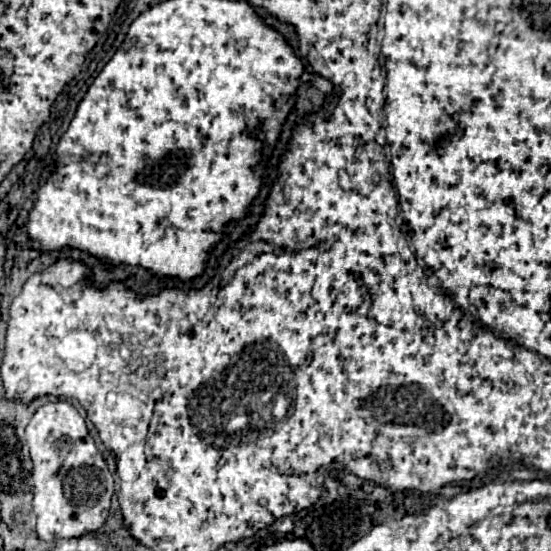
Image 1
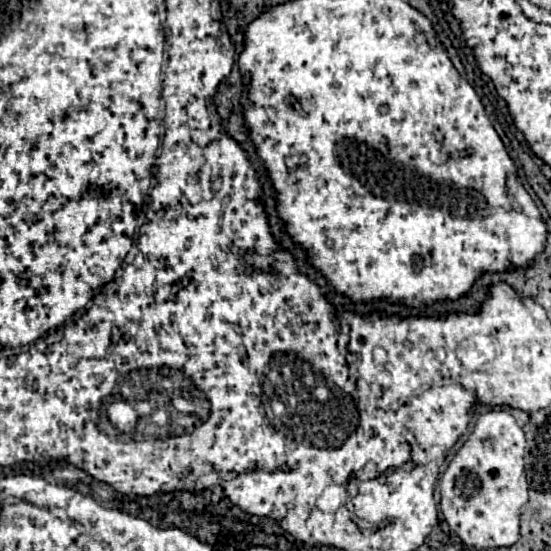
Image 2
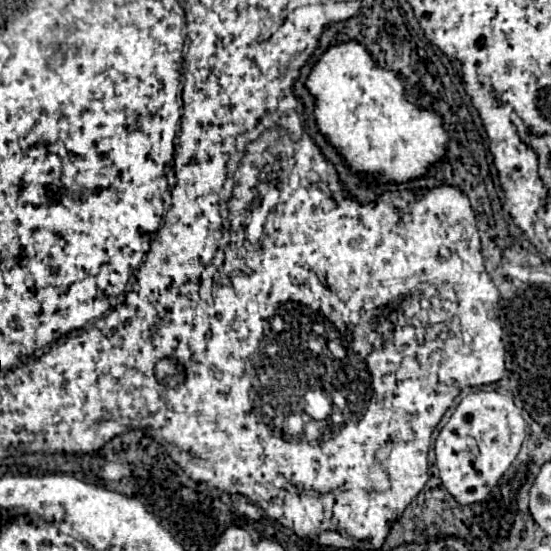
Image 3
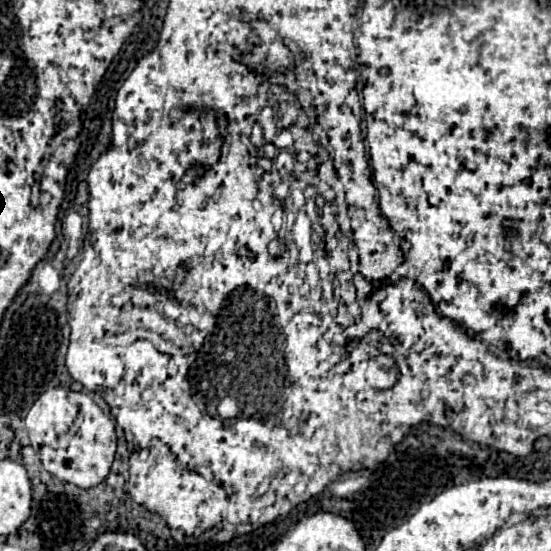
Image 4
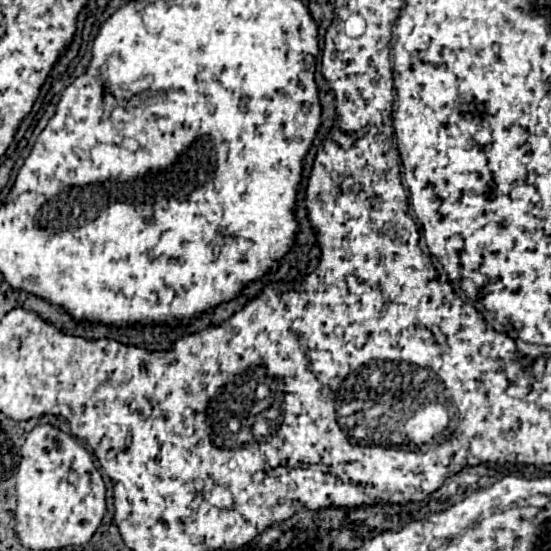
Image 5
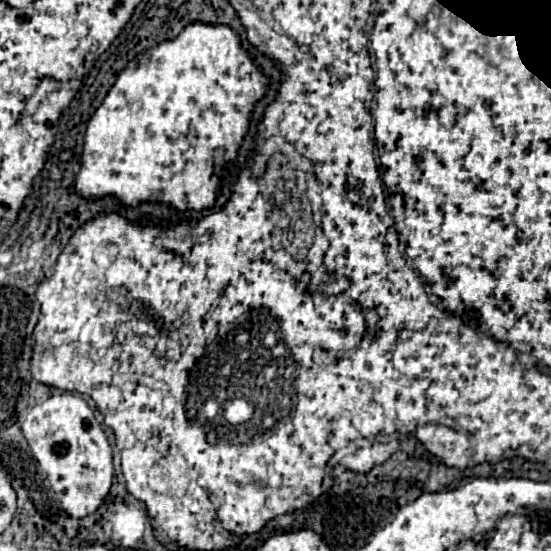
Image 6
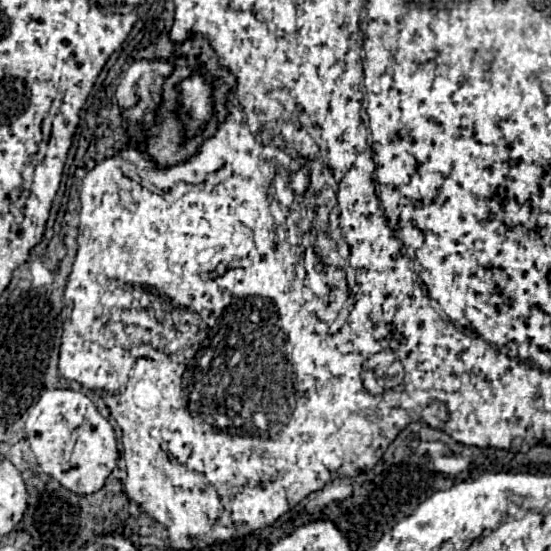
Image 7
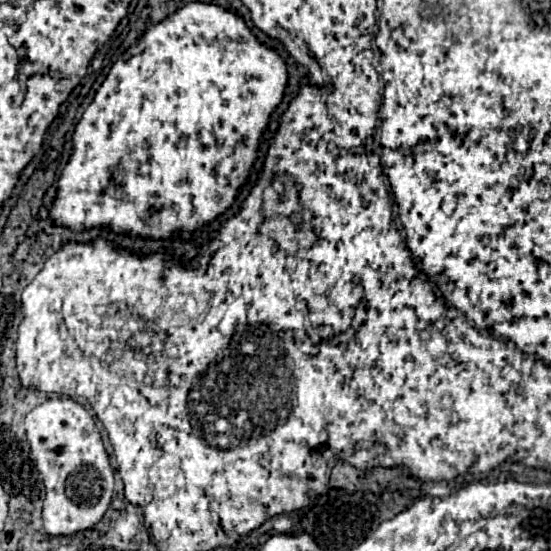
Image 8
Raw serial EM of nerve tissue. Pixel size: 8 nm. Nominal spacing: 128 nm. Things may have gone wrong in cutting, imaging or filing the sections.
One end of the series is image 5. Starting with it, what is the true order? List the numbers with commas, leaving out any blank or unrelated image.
5, 2, 1, 8, 6, 3, 7, 4

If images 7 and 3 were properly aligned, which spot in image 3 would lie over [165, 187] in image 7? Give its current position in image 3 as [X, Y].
[385, 187]

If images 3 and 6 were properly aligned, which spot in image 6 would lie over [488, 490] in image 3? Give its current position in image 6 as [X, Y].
[62, 490]

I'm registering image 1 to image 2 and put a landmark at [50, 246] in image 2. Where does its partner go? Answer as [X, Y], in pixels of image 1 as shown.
[500, 246]

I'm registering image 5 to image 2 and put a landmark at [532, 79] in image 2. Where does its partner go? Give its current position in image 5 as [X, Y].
[18, 79]

